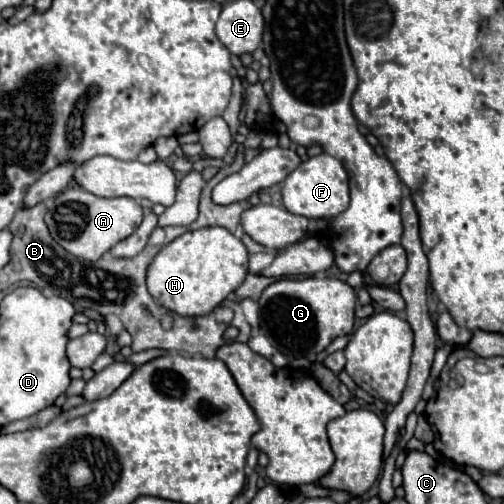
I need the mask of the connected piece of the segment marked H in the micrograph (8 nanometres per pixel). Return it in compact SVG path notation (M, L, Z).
M225 228L189 230L169 242L147 268L147 290L167 310L179 316L211 314L247 276L247 250Z

